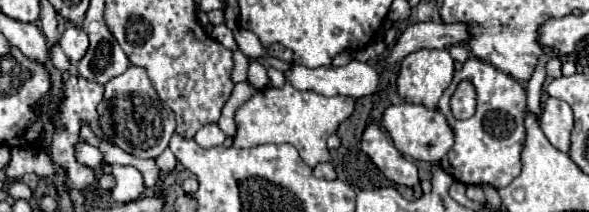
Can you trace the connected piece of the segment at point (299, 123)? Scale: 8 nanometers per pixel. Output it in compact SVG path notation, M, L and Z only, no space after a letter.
M285 80L283 88L261 88L245 104L235 110L237 134L233 138L235 148L251 148L267 142L287 142L297 148L303 162L315 168L321 162L329 160L327 138L337 132L339 124L347 120L353 112L355 100L349 96L321 96L313 90L297 90Z

